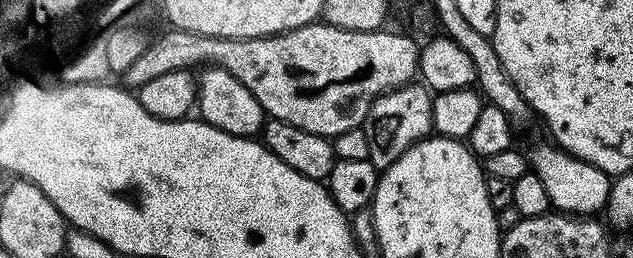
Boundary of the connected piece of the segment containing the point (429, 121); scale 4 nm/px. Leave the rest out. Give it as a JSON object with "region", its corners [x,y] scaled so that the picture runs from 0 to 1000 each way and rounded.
{"region":[[[648,322],[592,384],[573,488],[580,554],[586,554],[583,624],[592,651],[605,663],[618,647],[624,616],[635,609],[651,562],[686,512],[684,380],[686,364],[670,326]]]}

